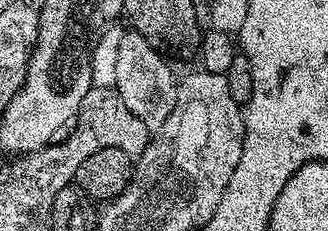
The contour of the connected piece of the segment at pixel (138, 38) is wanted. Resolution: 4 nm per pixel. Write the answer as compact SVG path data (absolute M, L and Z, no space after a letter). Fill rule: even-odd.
M127 30L124 36L118 37L118 41L117 82L114 89L125 102L125 106L133 110L133 114L137 114L141 122L145 122L148 130L157 130L163 125L165 118L173 114L173 106L177 106L177 75L167 65L168 57L139 32Z

